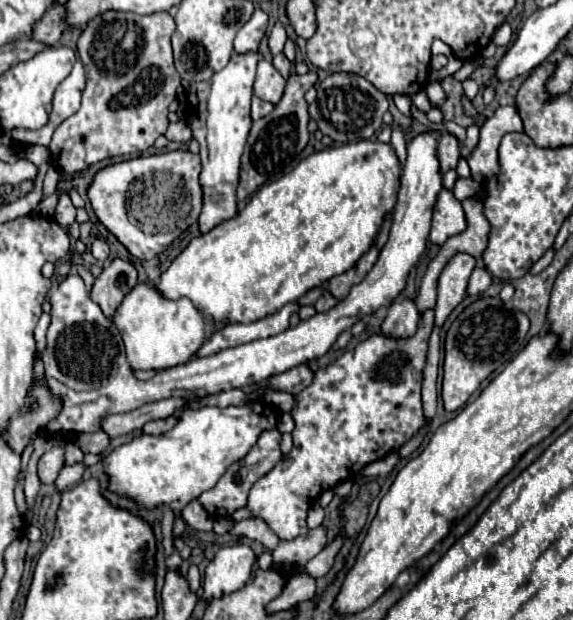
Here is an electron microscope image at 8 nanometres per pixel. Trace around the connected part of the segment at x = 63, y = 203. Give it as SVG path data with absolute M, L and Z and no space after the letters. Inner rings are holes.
M62 194L62 196L60 196L60 202L58 202L56 212L54 212L54 218L56 218L56 222L58 222L60 226L64 226L64 228L75 222L75 207L72 205L68 194Z

